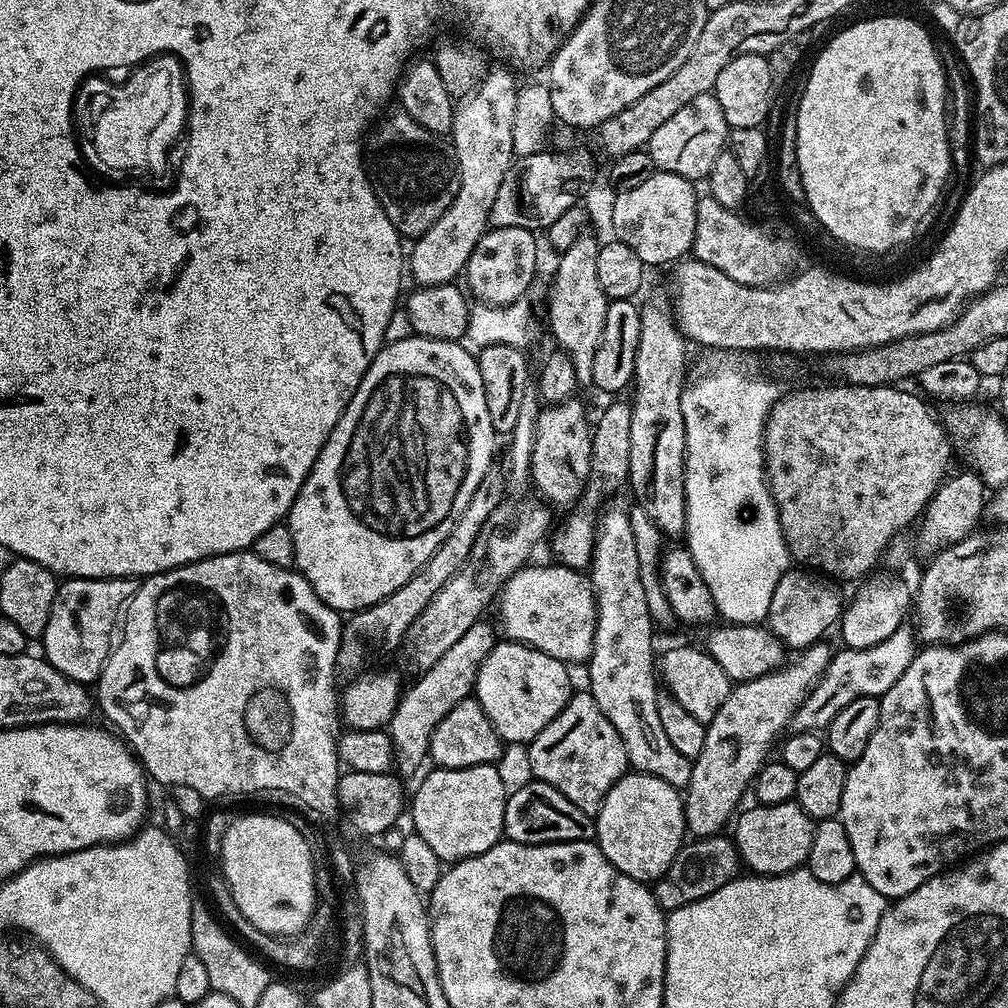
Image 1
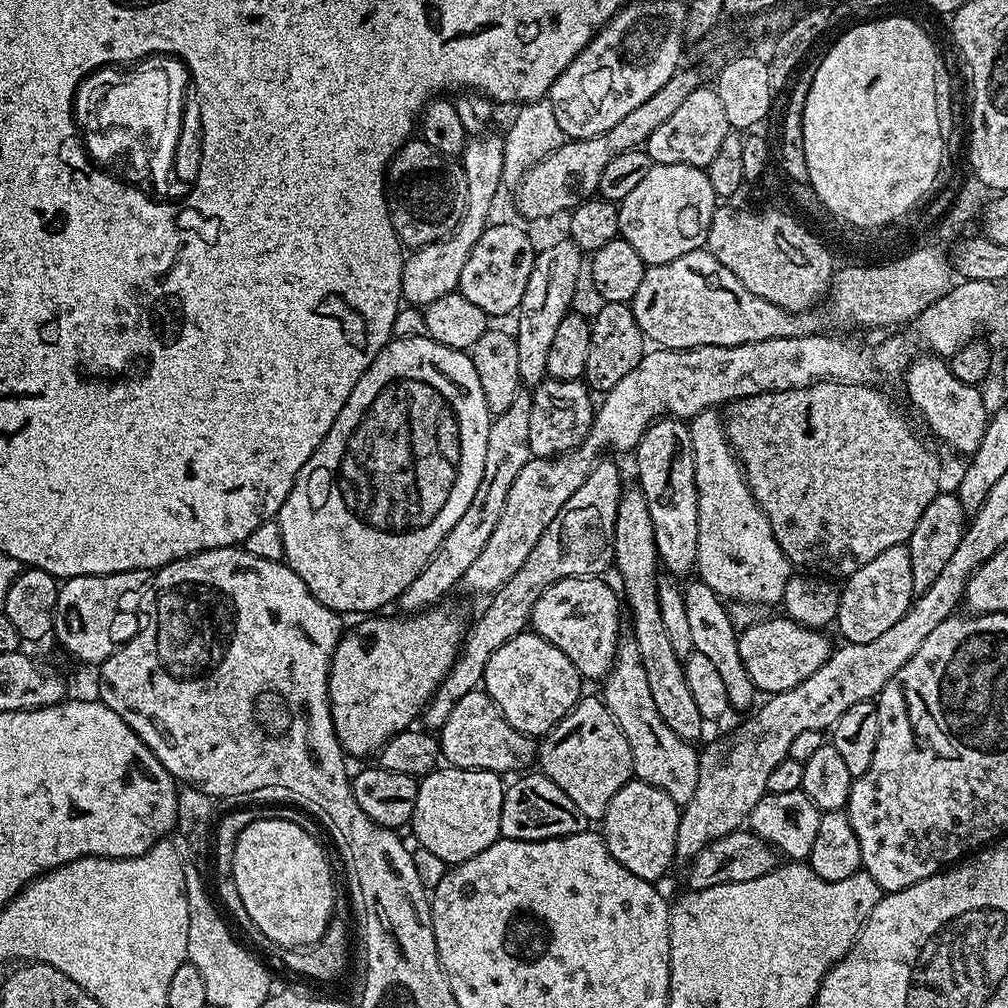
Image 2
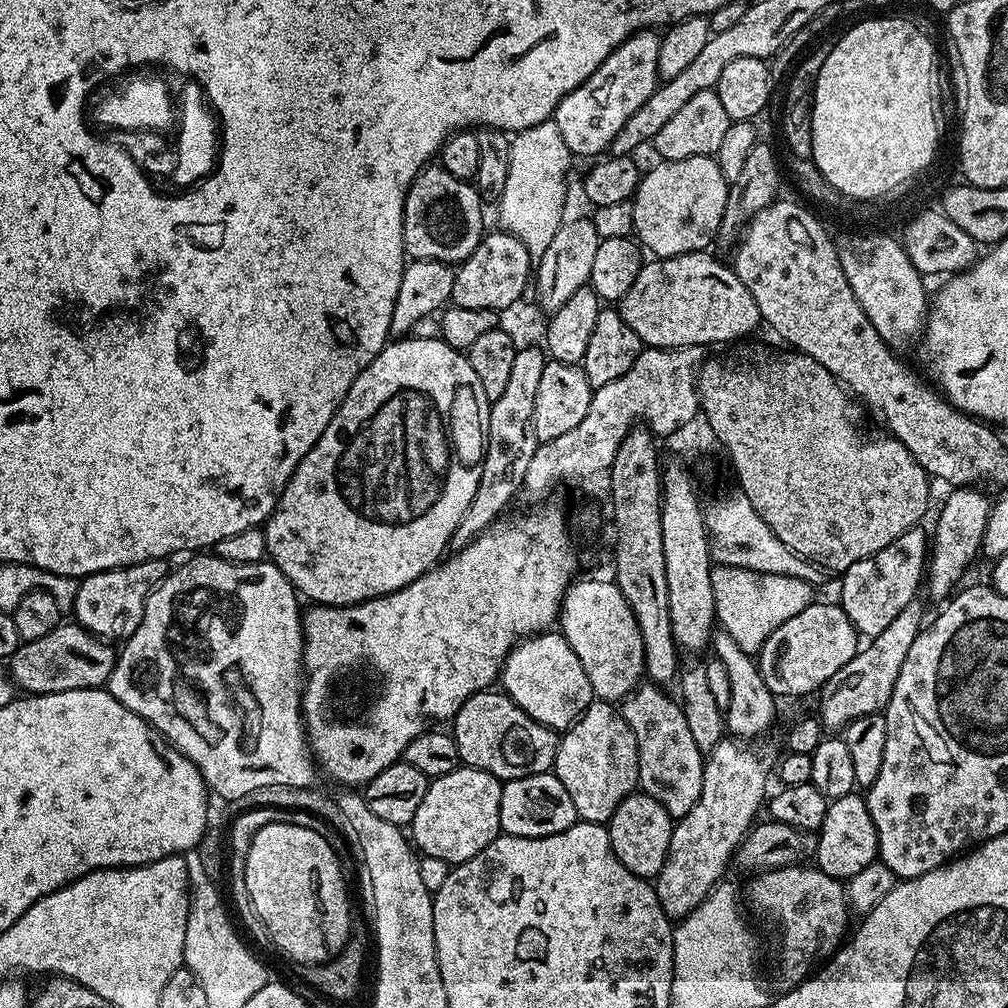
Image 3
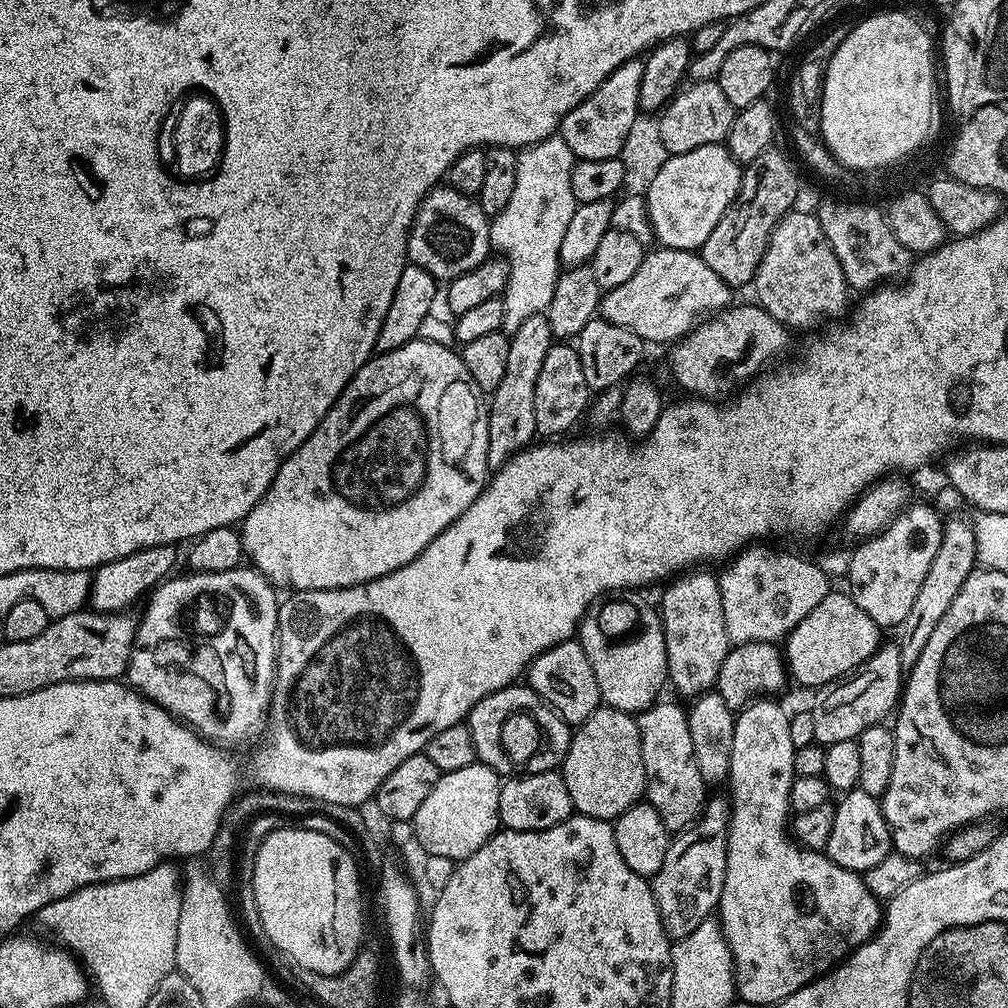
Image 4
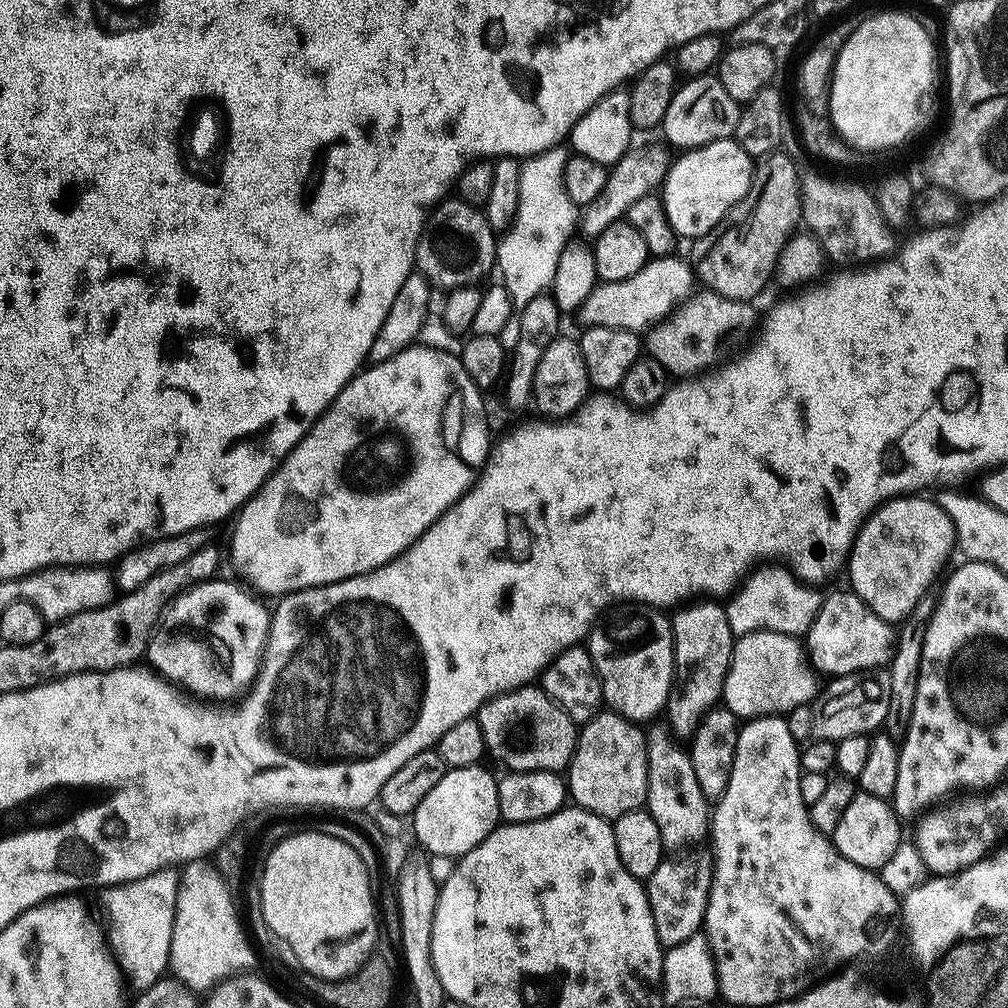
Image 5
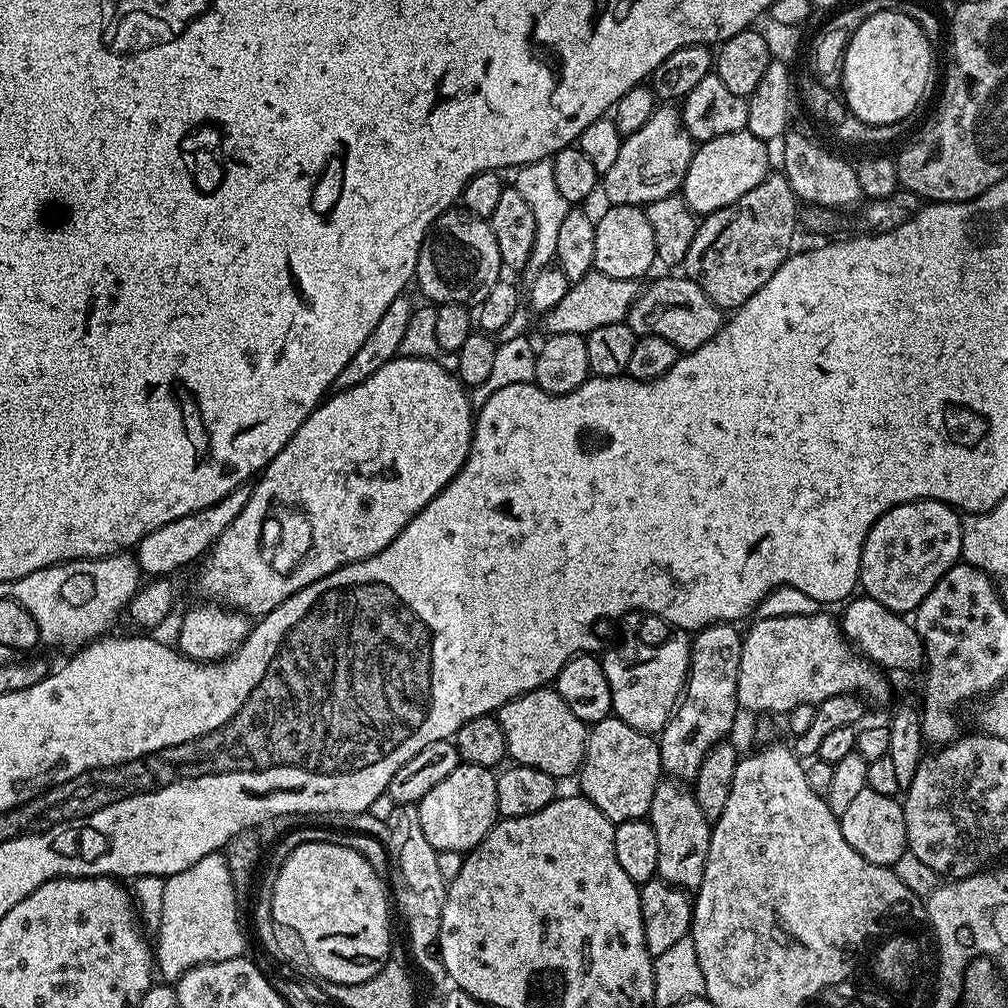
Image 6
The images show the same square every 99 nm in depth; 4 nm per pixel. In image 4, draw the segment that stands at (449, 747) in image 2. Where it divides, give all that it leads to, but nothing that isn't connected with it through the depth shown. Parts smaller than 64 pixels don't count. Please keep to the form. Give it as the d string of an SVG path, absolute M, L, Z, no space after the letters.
M520 682L482 698L468 711L466 723L477 761L504 778L559 769L573 734L569 724L533 688Z

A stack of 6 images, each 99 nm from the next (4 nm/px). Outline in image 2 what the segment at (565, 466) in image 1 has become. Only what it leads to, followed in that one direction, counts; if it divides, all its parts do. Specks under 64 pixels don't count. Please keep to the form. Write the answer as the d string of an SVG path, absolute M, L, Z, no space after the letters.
M545 378L540 385L531 389L532 409L530 410L530 450L536 458L551 458L562 456L566 452L578 447L588 436L594 415L593 393L583 379L579 380L554 380Z

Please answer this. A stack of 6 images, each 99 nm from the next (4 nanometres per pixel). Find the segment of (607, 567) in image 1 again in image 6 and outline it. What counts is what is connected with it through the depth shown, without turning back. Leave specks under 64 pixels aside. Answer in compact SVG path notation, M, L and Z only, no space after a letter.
M664 778L654 790L650 823L658 838L656 876L673 889L696 890L699 889L704 877L704 863L708 857L712 832L709 821L703 816L693 793L680 784L683 783L672 778Z

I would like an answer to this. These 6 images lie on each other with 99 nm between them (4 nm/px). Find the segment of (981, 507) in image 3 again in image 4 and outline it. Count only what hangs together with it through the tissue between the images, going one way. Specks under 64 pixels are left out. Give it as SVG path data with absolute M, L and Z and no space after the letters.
M960 514L953 515L944 520L944 533L942 534L942 546L938 546L938 554L934 554L934 562L930 562L930 571L910 606L909 613L902 618L894 630L894 643L899 648L903 669L910 670L921 657L922 649L934 627L938 626L942 615L954 602L958 590L965 584L966 578L977 567L978 561L975 552L974 530L968 520L964 521Z

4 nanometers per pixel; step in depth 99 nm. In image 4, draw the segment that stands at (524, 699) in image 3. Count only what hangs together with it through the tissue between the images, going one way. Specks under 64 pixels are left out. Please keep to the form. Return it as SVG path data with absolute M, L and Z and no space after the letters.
M573 638L563 640L562 643L556 644L550 650L546 650L538 658L534 658L532 663L526 669L527 687L533 688L538 693L540 699L553 708L569 726L579 726L594 714L597 708L601 707L600 691L598 690L598 678L594 678L594 666L590 666L590 658L586 650L582 650L579 639Z

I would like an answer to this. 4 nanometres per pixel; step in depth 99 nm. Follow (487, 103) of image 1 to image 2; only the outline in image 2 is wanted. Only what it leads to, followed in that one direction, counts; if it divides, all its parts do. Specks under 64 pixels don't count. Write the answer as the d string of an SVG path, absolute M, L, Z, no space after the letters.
M480 134L469 139L462 153L464 177L468 180L466 194L466 210L453 230L451 236L433 244L407 253L402 270L402 286L400 294L403 303L408 306L423 306L442 298L442 294L457 291L460 286L462 266L466 266L466 258L470 258L470 250L478 238L488 228L492 207L496 204L496 195L504 184L502 162L504 161L504 137L497 134Z

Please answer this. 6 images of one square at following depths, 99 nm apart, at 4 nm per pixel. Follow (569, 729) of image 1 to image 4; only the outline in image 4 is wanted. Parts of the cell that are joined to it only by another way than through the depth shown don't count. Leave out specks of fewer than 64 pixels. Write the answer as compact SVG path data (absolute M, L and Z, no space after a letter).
M601 706L584 724L573 731L572 741L562 765L566 790L570 790L573 809L579 815L615 821L645 795L642 738L636 716L617 708Z

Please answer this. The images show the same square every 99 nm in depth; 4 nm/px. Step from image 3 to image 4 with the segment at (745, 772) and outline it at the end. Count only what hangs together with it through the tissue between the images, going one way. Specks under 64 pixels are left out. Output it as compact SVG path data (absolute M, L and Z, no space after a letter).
M715 796L705 803L704 811L689 828L671 837L666 858L662 858L662 866L650 880L664 932L673 941L694 934L720 903L722 882L726 878L730 804L725 797L723 800Z

